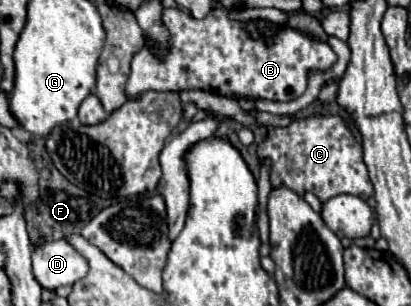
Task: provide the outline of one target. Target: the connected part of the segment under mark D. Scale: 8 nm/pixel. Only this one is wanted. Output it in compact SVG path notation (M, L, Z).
M66 237L38 247L32 253L32 267L34 277L46 289L72 285L88 273L88 261L76 253Z

